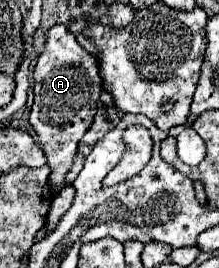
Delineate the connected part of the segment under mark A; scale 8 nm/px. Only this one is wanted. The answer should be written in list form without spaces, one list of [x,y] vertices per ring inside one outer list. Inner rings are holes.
[[[55,25],[49,29],[45,51],[39,55],[33,75],[35,101],[29,113],[29,123],[43,145],[47,165],[51,167],[49,185],[57,197],[67,185],[65,175],[73,165],[77,143],[93,123],[95,107],[101,97],[101,75],[97,69],[97,59],[77,43],[75,35],[65,25]]]

